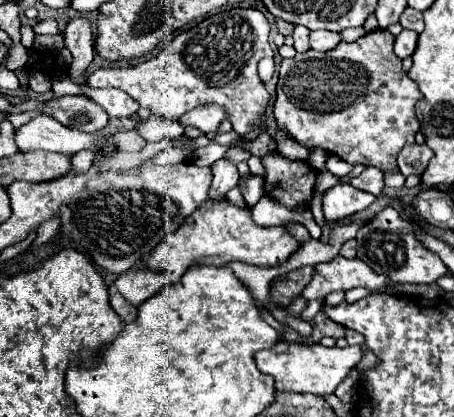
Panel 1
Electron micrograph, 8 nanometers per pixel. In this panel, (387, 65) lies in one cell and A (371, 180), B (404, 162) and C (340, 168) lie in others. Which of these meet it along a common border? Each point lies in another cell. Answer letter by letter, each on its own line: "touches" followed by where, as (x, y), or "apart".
A: touches (375, 167)
B: touches (399, 152)
C: touches (342, 158)

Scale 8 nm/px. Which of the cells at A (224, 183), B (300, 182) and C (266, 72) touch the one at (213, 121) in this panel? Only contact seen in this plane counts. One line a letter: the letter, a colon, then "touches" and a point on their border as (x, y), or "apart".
A: apart
B: apart
C: apart

